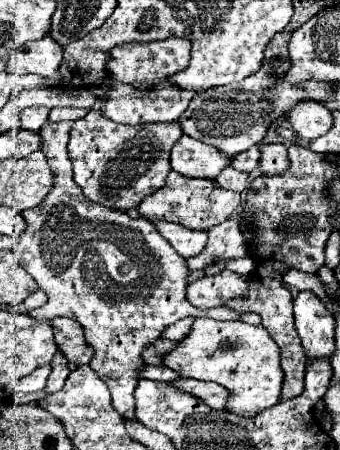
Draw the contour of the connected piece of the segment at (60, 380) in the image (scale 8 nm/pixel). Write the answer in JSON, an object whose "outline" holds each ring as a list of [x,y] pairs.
{"outline":[[[58,349],[58,351],[56,351],[56,355],[54,355],[54,359],[52,359],[52,373],[50,373],[50,377],[48,377],[46,391],[48,391],[48,393],[58,391],[58,389],[64,385],[64,381],[66,381],[66,377],[68,377],[68,375],[70,375],[68,359],[66,359],[66,357],[64,357],[64,353]]]}

